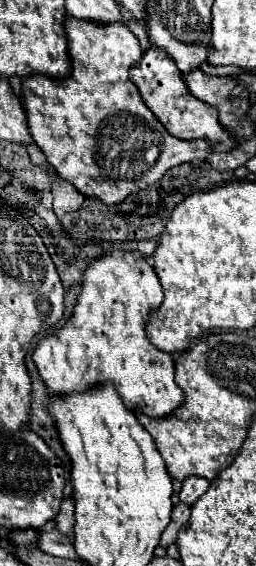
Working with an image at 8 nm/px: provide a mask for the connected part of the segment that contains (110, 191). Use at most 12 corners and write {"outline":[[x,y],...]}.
{"outline":[[67,17],[73,65],[31,75],[31,137],[115,205],[213,153],[169,135],[123,23]]}

